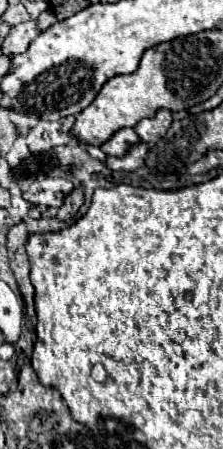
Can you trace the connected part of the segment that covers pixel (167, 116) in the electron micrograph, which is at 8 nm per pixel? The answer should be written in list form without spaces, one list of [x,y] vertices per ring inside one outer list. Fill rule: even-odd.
[[[161,109],[161,111],[157,111],[157,115],[155,115],[153,119],[143,119],[143,121],[135,127],[135,131],[137,131],[137,135],[141,137],[141,141],[145,141],[145,143],[155,143],[155,141],[159,141],[159,139],[167,133],[167,129],[171,127],[171,123],[173,123],[171,111]]]

